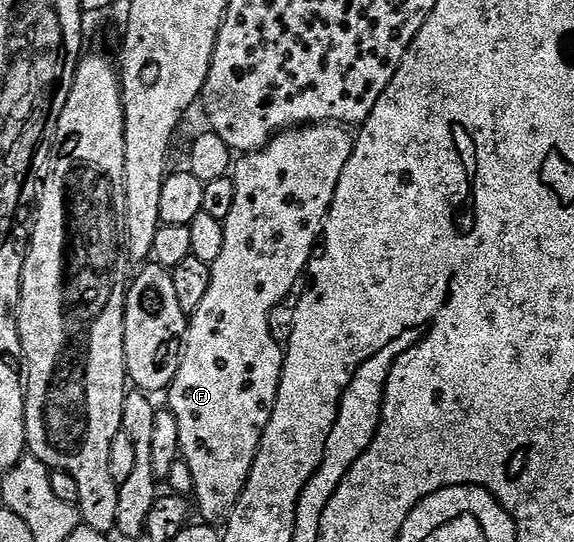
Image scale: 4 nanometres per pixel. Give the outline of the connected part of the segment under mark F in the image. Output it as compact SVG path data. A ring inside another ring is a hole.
M326 123L324 125L306 125L304 127L294 127L286 129L272 137L264 149L256 153L246 153L236 162L231 176L235 183L235 207L231 207L231 215L227 215L224 221L225 234L223 235L223 251L219 259L215 259L212 265L213 278L211 287L207 287L207 296L203 303L191 315L189 331L183 342L183 352L181 355L181 366L175 375L175 379L167 390L167 408L175 415L179 423L179 443L181 444L181 457L191 467L191 479L193 480L192 496L197 497L195 509L202 513L204 520L209 523L224 522L233 508L237 506L237 501L241 497L242 491L249 478L251 467L257 458L257 452L261 446L261 440L265 434L267 423L271 423L271 415L275 411L275 403L279 395L279 383L281 382L281 372L285 362L285 349L273 338L273 329L269 326L269 316L273 313L273 308L292 291L297 285L297 280L309 268L309 262L318 248L323 237L325 219L329 215L329 208L335 195L335 187L339 187L339 175L343 175L343 167L347 167L347 159L351 159L353 154L353 143L355 137L346 126L336 123Z

